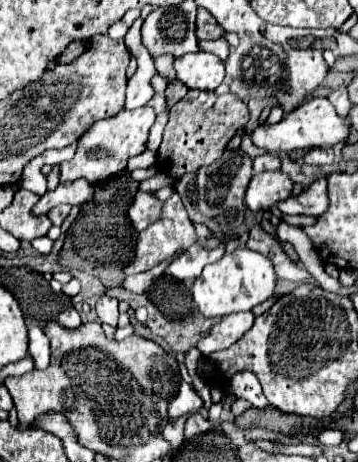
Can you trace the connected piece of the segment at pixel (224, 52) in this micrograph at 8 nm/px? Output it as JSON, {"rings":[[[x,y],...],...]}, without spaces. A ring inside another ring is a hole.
{"rings":[[[218,38],[218,40],[212,40],[210,46],[200,46],[200,50],[206,50],[206,52],[212,52],[216,56],[220,56],[222,60],[228,58],[228,52],[230,52],[230,46],[224,38]]]}

